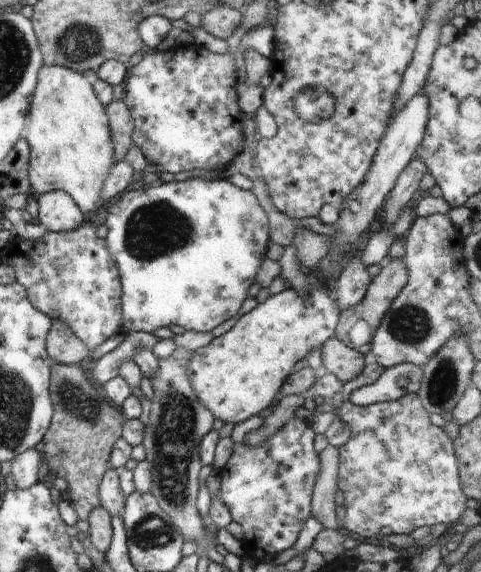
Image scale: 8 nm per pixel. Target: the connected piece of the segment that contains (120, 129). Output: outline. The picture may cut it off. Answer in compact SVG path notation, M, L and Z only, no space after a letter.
M123 99L111 101L105 109L110 121L110 132L113 134L114 159L118 162L133 145L134 122Z

